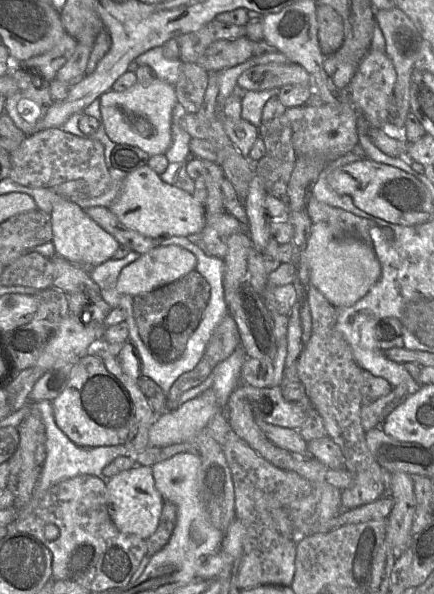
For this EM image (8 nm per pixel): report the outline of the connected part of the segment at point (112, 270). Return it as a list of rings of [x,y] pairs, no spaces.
[[[131,250],[131,252],[123,259],[111,259],[88,270],[90,277],[98,284],[102,298],[111,308],[118,307],[123,309],[126,316],[129,316],[128,313],[130,313],[130,307],[133,307],[134,297],[119,293],[116,289],[116,285],[121,270],[139,257],[139,253]]]

